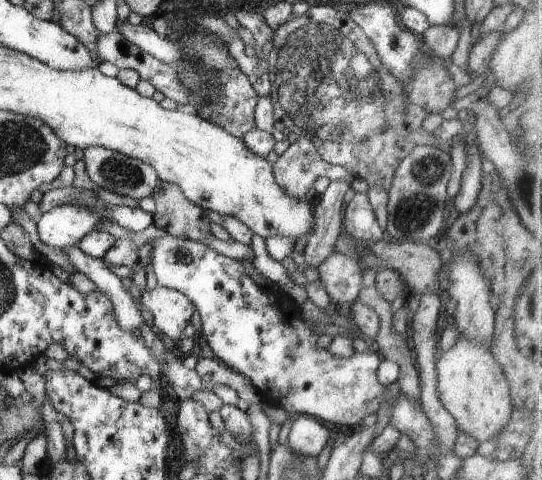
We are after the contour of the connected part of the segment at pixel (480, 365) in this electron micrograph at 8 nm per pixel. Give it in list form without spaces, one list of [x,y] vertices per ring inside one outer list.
[[[460,335],[455,346],[443,351],[436,361],[436,372],[439,400],[456,420],[457,430],[477,442],[492,440],[505,430],[514,404],[510,382],[493,358],[490,346],[471,342]]]

